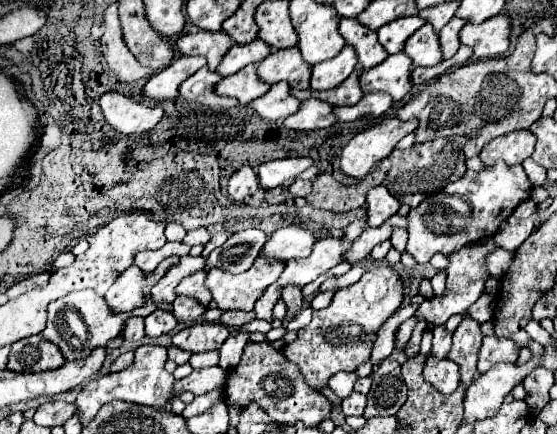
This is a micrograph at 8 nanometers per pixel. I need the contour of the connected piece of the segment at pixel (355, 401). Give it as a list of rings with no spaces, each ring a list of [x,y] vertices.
[[[352,393],[350,397],[346,397],[342,401],[342,411],[344,415],[354,415],[354,417],[360,417],[364,413],[364,407],[366,407],[366,397],[364,395],[358,395],[358,393]]]

